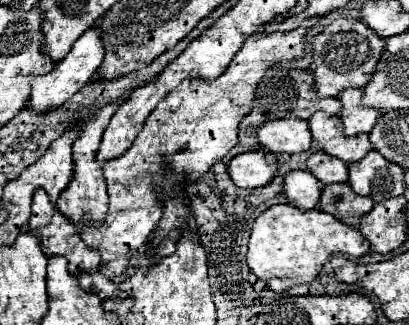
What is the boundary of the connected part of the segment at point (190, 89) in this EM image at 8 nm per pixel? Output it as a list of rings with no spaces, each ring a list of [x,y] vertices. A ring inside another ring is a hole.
[[[312,19],[312,23],[310,21],[304,23],[298,29],[292,29],[286,33],[276,31],[270,35],[264,35],[264,27],[260,26],[258,33],[254,33],[252,37],[246,39],[242,49],[236,53],[236,57],[232,59],[228,69],[218,79],[214,79],[214,81],[198,81],[198,79],[182,81],[148,115],[148,121],[144,121],[142,133],[136,137],[132,147],[124,155],[104,163],[102,169],[104,169],[108,197],[110,197],[108,213],[100,225],[92,225],[92,221],[84,221],[84,225],[80,227],[80,237],[84,239],[84,243],[92,245],[94,249],[98,249],[102,253],[100,273],[114,279],[130,269],[130,253],[138,251],[140,247],[144,247],[148,243],[152,231],[158,227],[158,221],[162,217],[162,205],[160,205],[156,193],[162,193],[164,189],[168,191],[170,185],[186,185],[188,179],[198,179],[202,173],[206,173],[218,159],[222,159],[238,143],[238,135],[236,135],[238,123],[242,121],[242,117],[246,113],[250,113],[254,91],[256,91],[258,81],[264,77],[264,71],[268,67],[272,67],[276,61],[290,61],[290,59],[302,57],[304,55],[302,37],[304,37],[306,29],[314,23],[316,23],[316,19]],[[162,155],[168,157],[168,169],[170,169],[168,173],[166,173],[166,167],[162,165],[162,159],[160,159]]]

